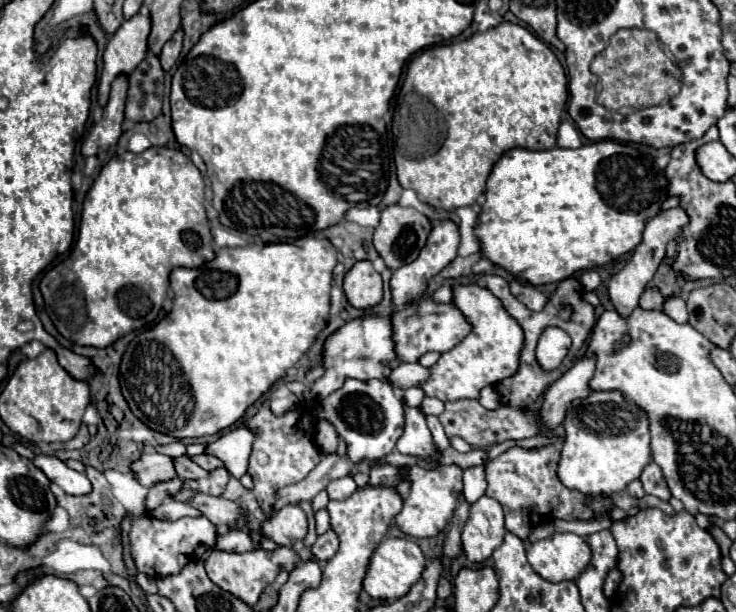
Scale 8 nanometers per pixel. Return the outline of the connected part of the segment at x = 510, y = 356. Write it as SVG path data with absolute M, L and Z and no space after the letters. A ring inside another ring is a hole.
M461 285L455 287L453 293L453 303L465 313L473 331L457 347L441 355L441 359L431 367L429 381L425 381L421 389L429 397L437 397L441 401L479 399L479 391L483 387L495 385L517 373L519 355L523 351L523 329L489 289L479 285Z

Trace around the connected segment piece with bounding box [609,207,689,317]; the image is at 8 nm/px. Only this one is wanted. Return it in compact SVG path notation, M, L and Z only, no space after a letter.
M683 207L667 209L667 211L663 211L661 215L653 217L653 219L647 223L647 227L645 227L645 231L643 231L643 241L641 241L641 245L637 245L637 251L633 251L631 261L615 275L615 277L611 279L611 283L609 283L609 297L611 297L615 309L617 309L617 313L619 313L621 317L629 317L629 315L633 313L633 309L635 309L637 303L639 303L641 293L645 291L647 283L651 281L651 277L655 275L659 263L661 263L663 257L665 257L665 247L667 247L667 243L669 243L669 241L677 241L679 235L681 235L681 231L683 231L683 227L685 227L687 223L689 223L689 217L687 217L687 213L685 213Z

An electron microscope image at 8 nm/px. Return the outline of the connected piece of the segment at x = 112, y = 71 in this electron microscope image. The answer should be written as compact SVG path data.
M135 15L113 33L103 53L103 73L97 85L99 105L103 107L109 97L111 83L119 75L129 75L147 55L147 37L149 37L149 17Z

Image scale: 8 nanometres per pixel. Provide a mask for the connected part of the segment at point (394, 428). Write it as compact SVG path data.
M345 379L343 387L315 403L315 419L325 419L335 427L337 435L347 443L349 461L357 465L363 459L385 459L395 449L397 437L401 437L403 429L403 403L387 381Z

